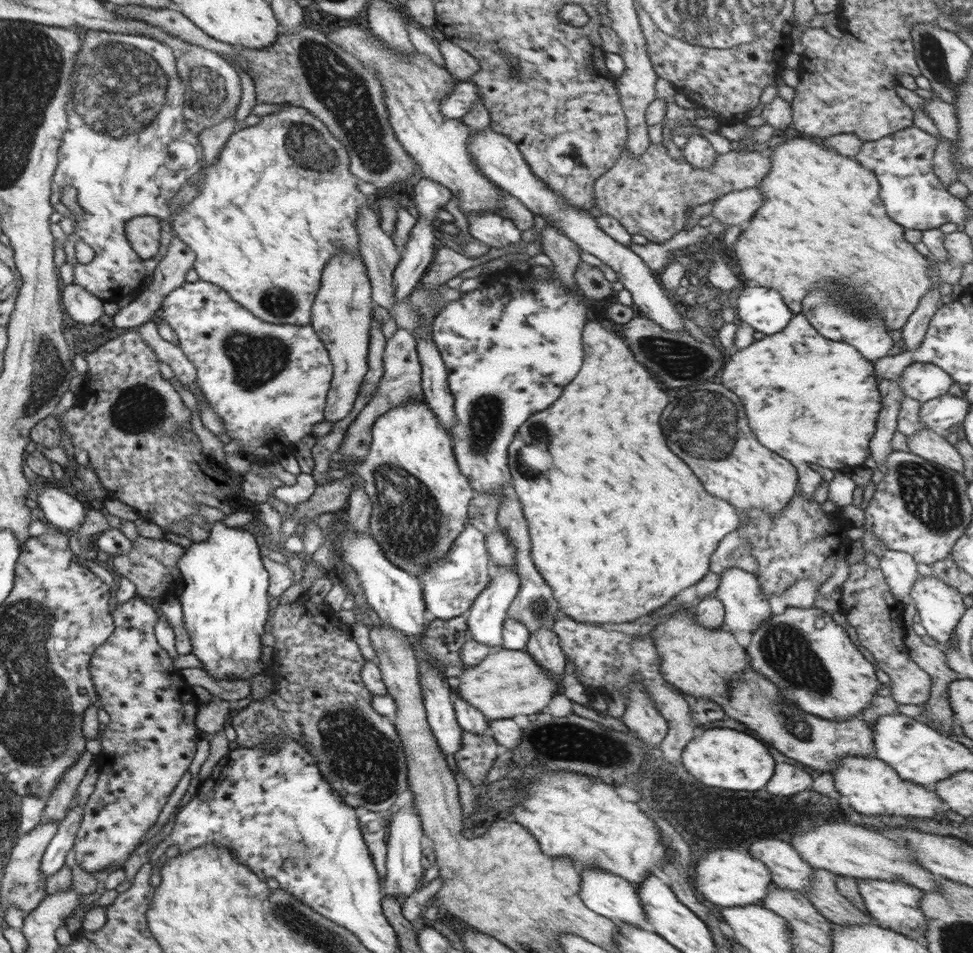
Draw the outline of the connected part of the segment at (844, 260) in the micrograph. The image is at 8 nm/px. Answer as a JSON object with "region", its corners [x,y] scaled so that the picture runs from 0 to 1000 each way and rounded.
{"region":[[[830,143],[806,146],[792,157],[789,185],[779,194],[784,214],[753,256],[752,267],[758,272],[764,294],[802,306],[816,331],[824,328],[824,318],[831,306],[847,298],[862,298],[879,307],[915,347],[929,344],[946,314],[961,298],[955,291],[953,270],[929,252],[930,239],[912,226],[900,185],[878,165],[864,163]]]}

